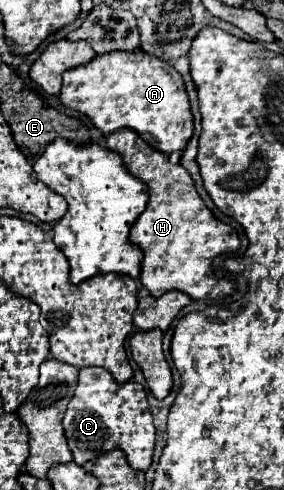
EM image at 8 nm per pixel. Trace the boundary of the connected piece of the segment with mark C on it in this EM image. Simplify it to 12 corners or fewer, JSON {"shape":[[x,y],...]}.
{"shape":[[84,368],[64,414],[76,464],[120,448],[152,464],[146,390]]}

